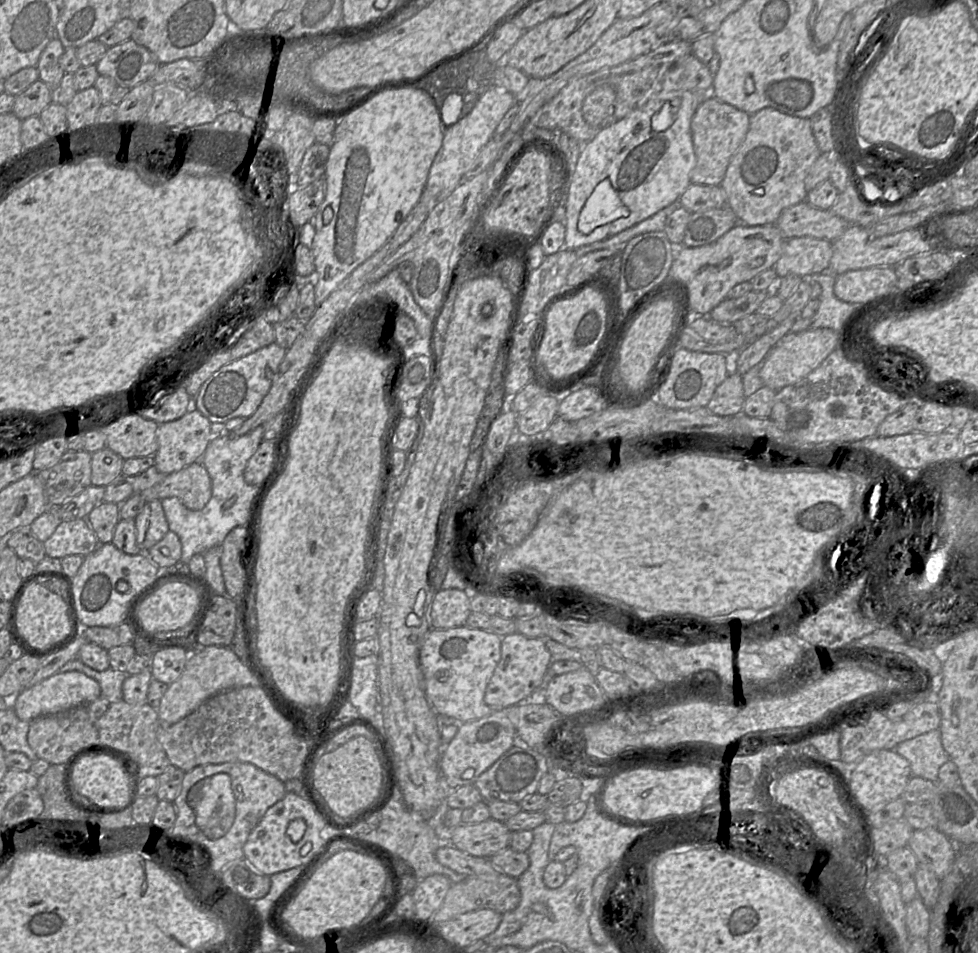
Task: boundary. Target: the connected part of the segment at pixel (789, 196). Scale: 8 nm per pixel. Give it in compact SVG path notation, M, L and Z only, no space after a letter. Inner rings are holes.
M765 107L749 117L749 128L744 141L730 159L720 184L730 207L739 222L748 226L775 224L781 212L806 200L805 178L821 151L813 136L810 118L800 118Z

